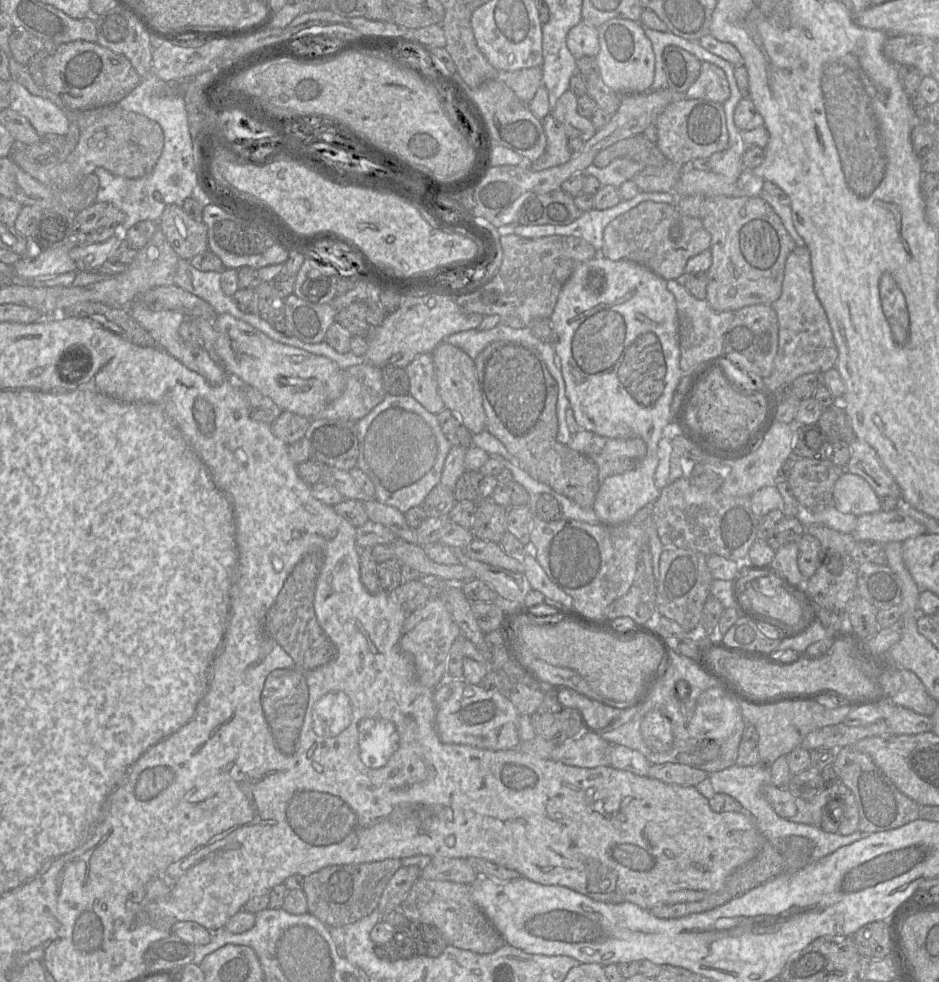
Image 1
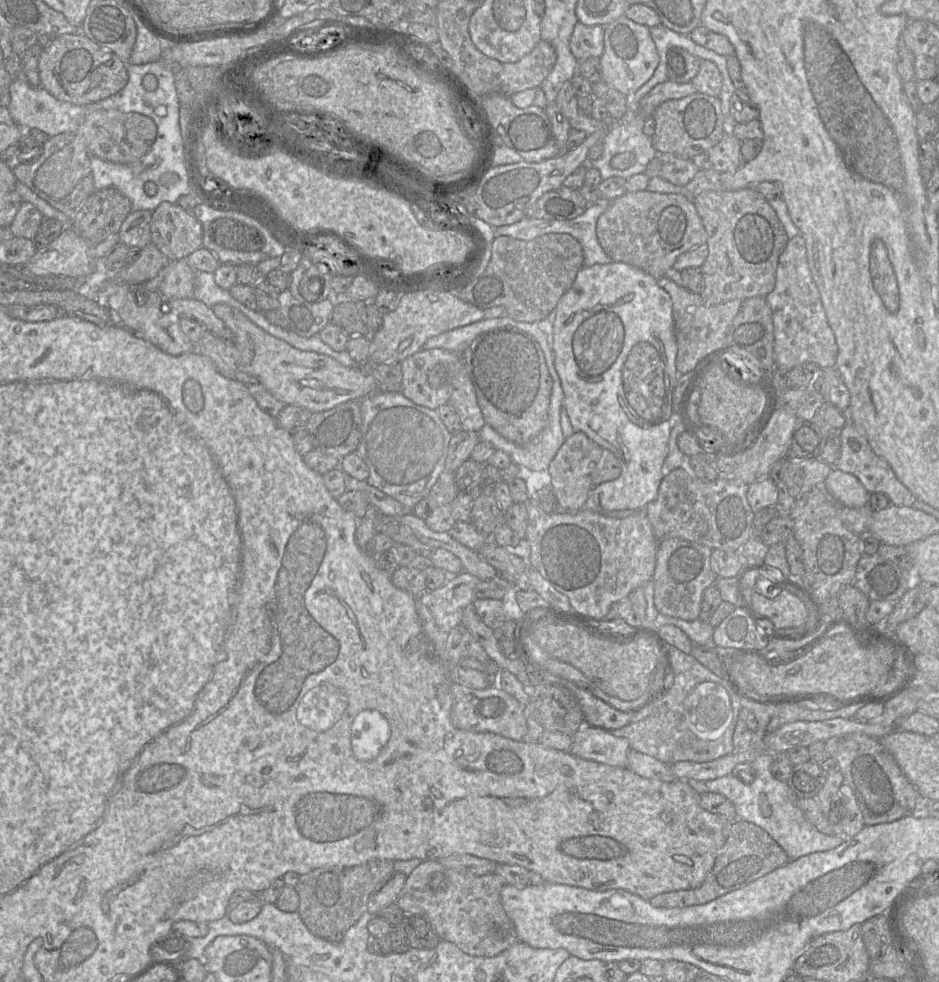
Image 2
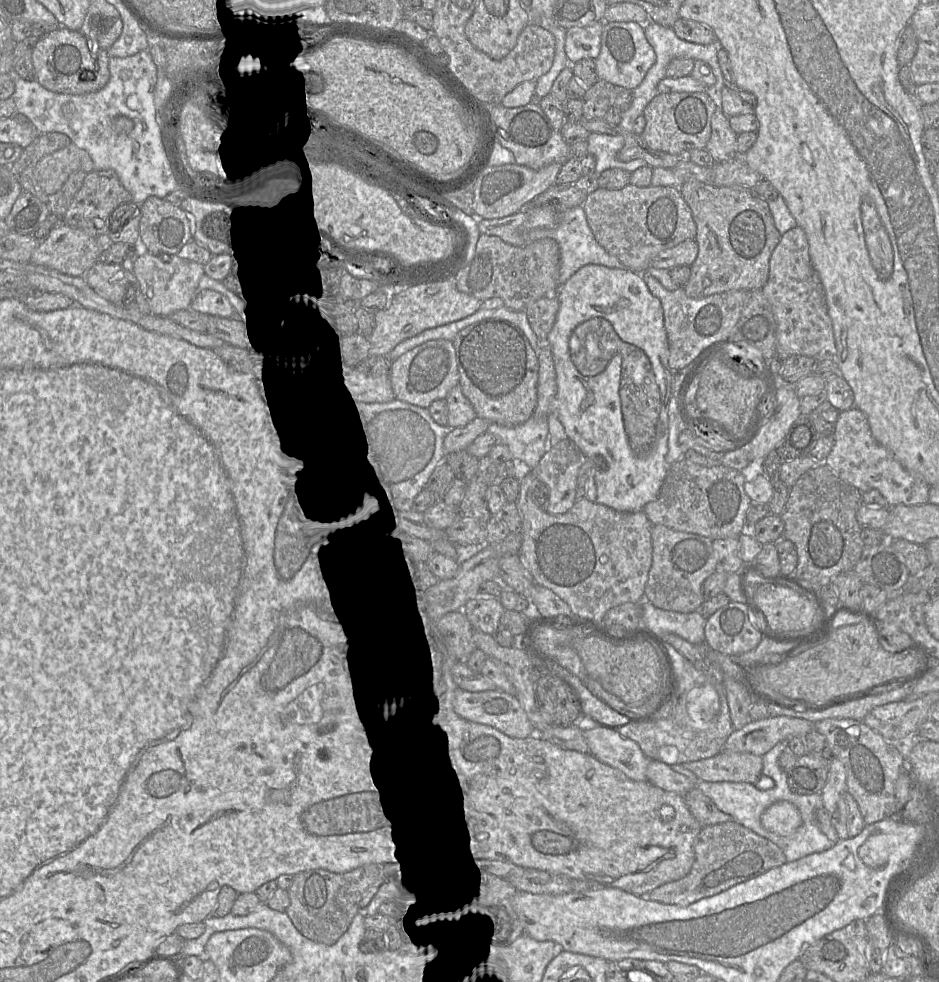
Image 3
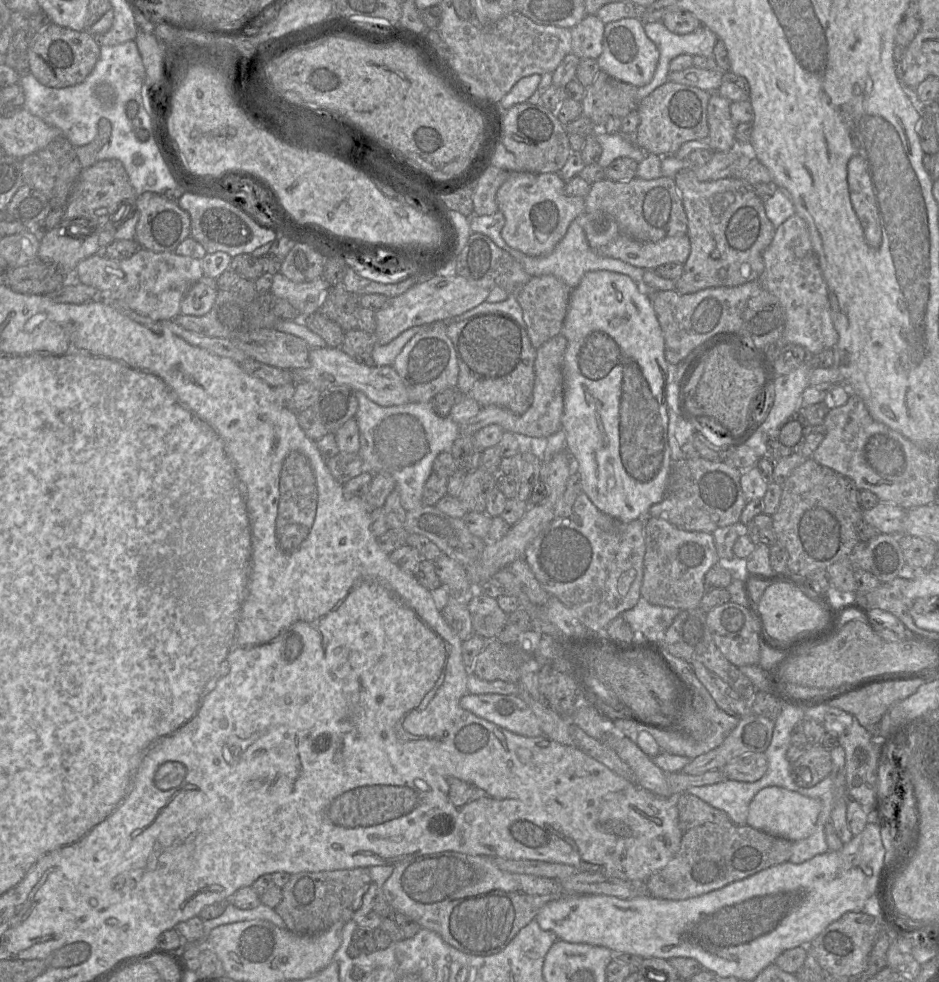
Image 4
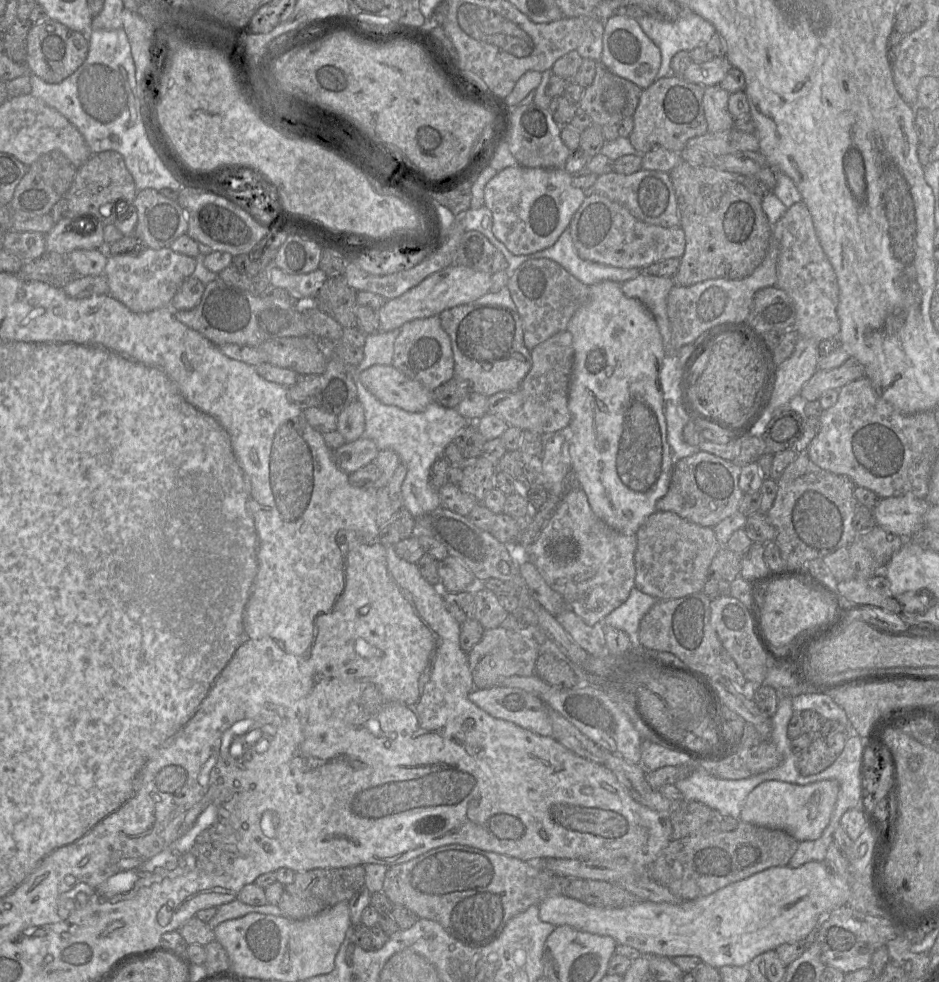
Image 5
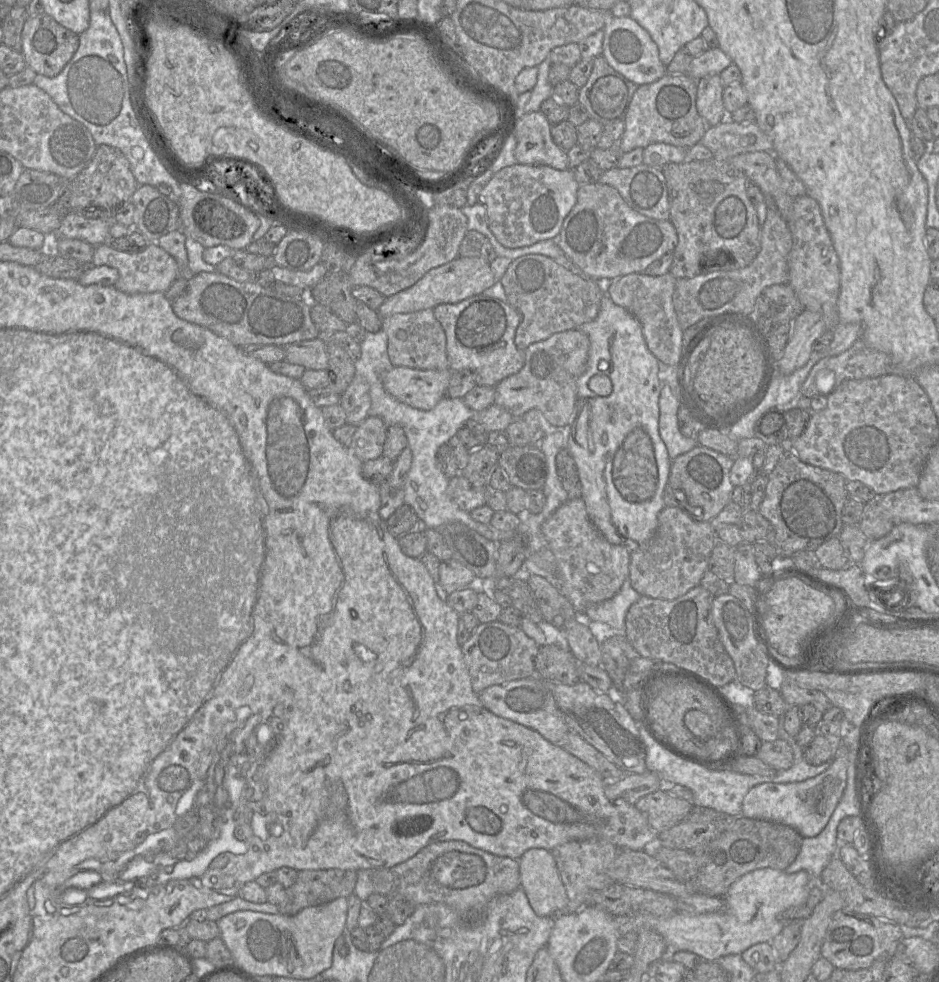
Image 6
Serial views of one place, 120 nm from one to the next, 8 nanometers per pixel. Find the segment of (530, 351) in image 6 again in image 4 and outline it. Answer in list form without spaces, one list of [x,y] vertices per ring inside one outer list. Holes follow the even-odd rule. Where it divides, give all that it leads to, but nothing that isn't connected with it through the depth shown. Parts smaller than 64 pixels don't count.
[[[558,334],[536,349],[533,401],[525,413],[518,415],[497,405],[482,407],[474,418],[460,425],[460,435],[473,436],[491,424],[497,424],[504,431],[510,431],[520,438],[548,437],[561,429],[564,409],[563,358],[566,347],[566,338]]]

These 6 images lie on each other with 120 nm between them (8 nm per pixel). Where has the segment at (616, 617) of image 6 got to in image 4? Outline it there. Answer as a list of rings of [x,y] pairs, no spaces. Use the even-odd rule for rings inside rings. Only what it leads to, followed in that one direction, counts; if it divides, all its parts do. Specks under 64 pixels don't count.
[[[642,596],[637,604],[624,611],[621,616],[629,624],[634,636],[642,635],[662,643],[667,628],[681,610],[649,603]]]

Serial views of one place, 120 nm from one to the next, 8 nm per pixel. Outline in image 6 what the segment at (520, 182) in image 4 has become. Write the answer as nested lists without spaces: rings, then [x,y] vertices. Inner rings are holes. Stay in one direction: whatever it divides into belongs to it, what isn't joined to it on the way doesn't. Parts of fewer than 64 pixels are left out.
[[[516,163],[514,165],[502,168],[492,176],[488,183],[482,188],[479,194],[478,202],[484,204],[486,207],[488,227],[492,231],[496,239],[505,247],[520,248],[532,245],[539,241],[556,239],[561,230],[565,217],[568,215],[577,201],[577,190],[579,186],[580,184],[576,181],[572,169],[557,170],[545,165],[526,165]]]

